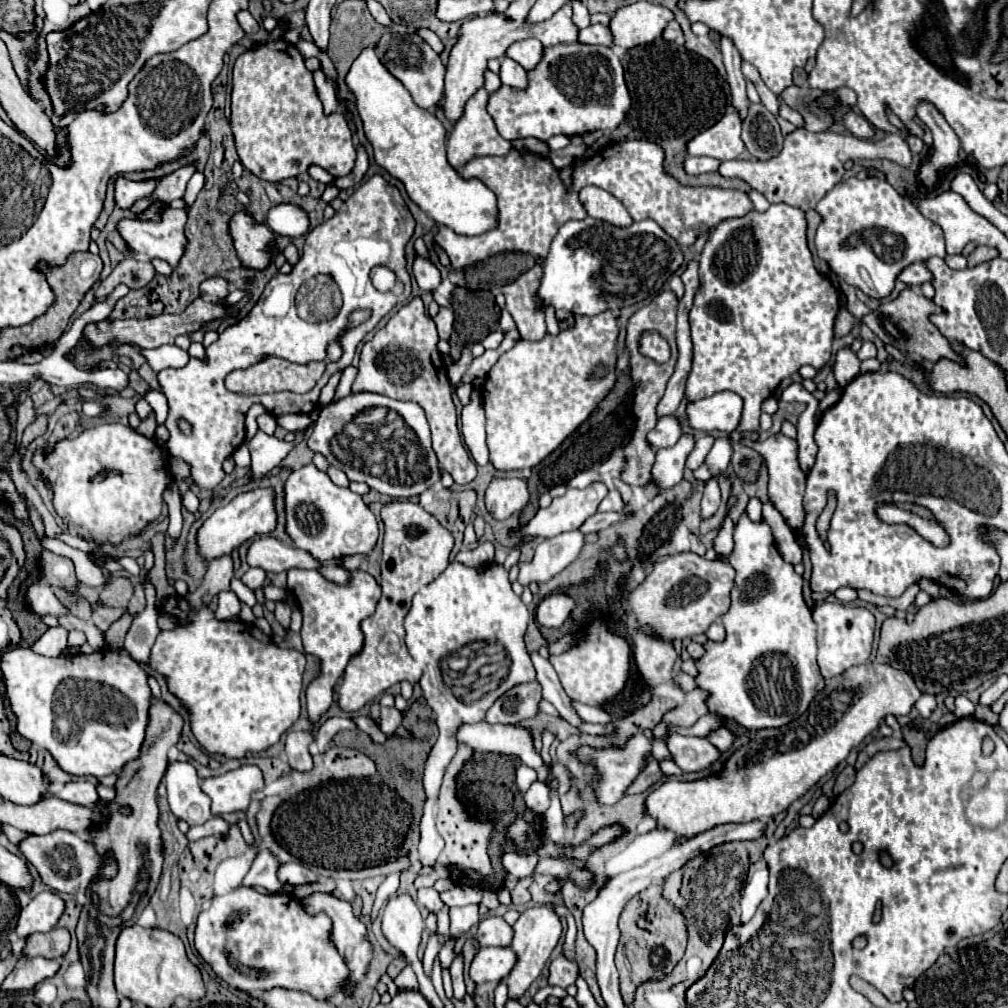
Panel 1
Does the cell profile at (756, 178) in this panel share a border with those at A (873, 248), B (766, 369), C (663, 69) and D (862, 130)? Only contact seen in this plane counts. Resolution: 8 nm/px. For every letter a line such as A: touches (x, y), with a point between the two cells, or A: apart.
A: touches (827, 192)
B: touches (789, 205)
C: touches (736, 177)
D: touches (858, 136)

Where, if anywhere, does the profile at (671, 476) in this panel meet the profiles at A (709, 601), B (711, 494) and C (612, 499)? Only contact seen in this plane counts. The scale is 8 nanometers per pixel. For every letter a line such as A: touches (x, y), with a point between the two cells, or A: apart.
A: apart
B: apart
C: apart

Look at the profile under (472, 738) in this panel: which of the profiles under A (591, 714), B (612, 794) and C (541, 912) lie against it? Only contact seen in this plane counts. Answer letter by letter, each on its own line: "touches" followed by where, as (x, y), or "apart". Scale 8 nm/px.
A: apart
B: apart
C: apart

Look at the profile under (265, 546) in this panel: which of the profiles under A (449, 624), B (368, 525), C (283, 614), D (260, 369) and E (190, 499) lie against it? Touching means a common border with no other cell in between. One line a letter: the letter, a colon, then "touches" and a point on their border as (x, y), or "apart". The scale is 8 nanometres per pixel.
A: apart
B: touches (309, 553)
C: apart
D: apart
E: apart

